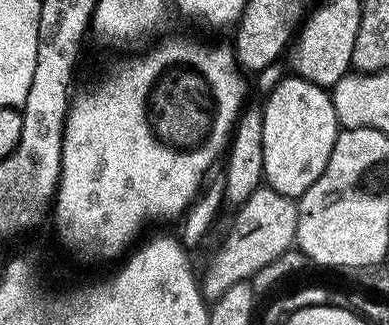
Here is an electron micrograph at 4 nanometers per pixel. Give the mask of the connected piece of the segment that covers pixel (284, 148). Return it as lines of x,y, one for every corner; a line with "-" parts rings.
283,76
262,103
266,185
287,198
298,199
325,172
341,129
331,95
324,87
298,76

